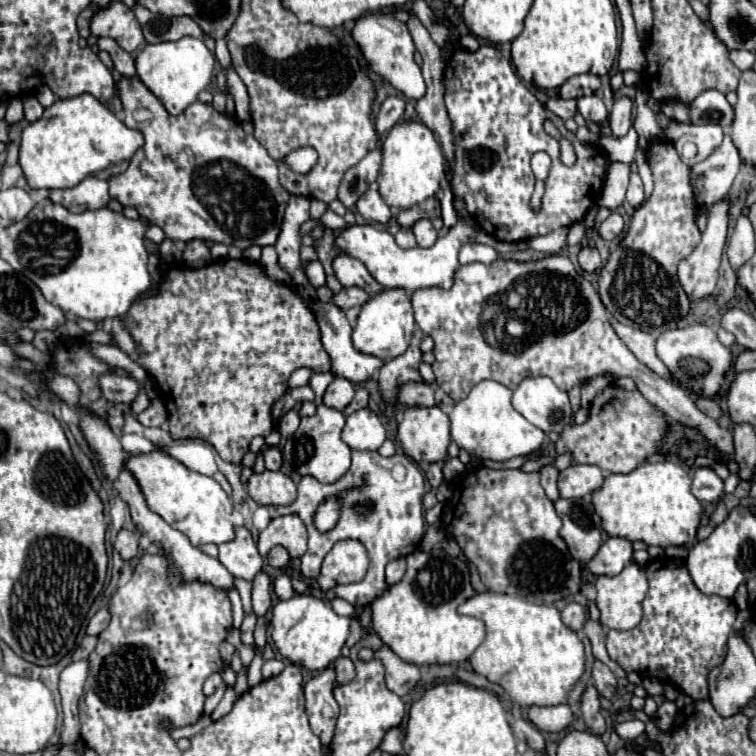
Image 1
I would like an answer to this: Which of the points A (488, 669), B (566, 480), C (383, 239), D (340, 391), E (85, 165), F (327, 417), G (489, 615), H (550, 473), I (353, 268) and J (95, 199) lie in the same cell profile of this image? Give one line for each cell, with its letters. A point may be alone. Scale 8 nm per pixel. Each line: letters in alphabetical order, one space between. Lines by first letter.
A G
B
C
D
E
F
H
I
J

